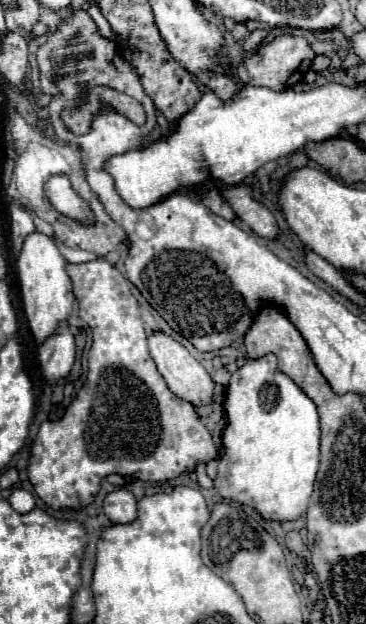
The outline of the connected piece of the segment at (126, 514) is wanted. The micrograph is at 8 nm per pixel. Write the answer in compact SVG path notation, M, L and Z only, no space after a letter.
M116 488L104 498L104 512L110 522L132 522L136 518L136 498L126 488Z

